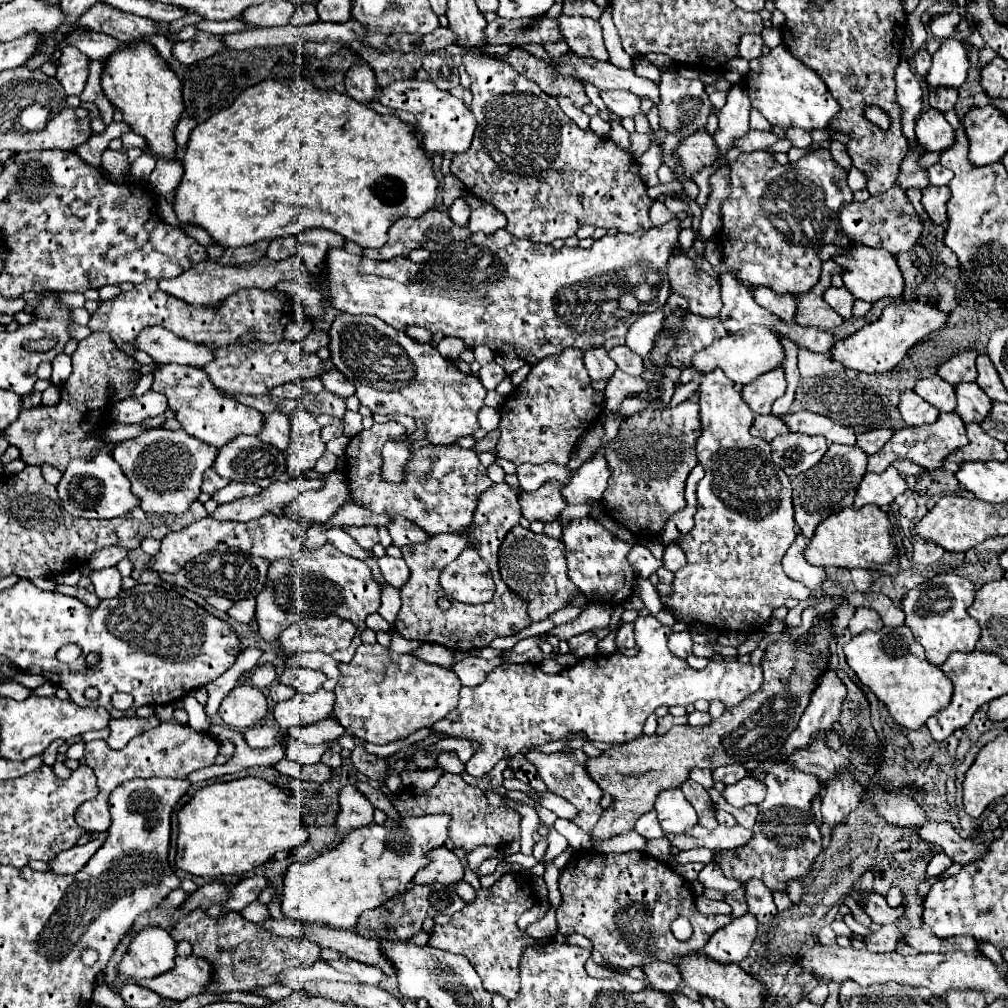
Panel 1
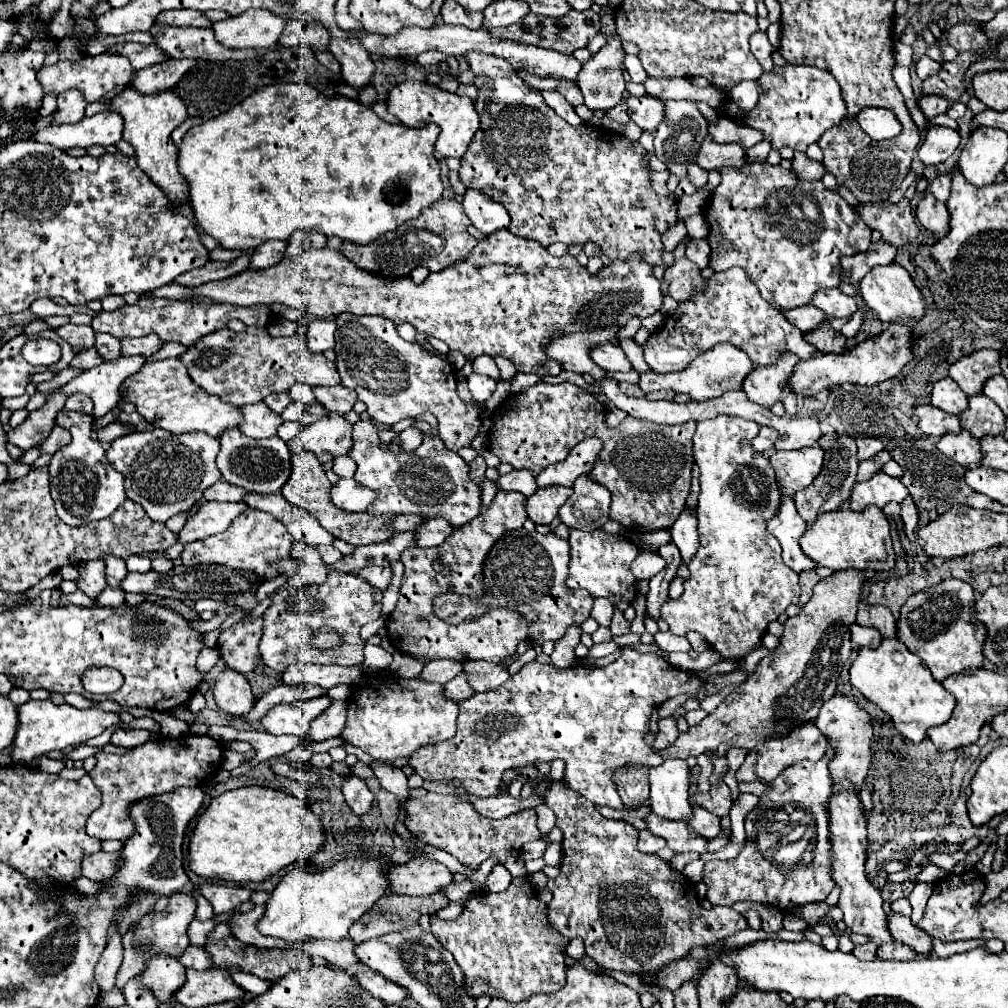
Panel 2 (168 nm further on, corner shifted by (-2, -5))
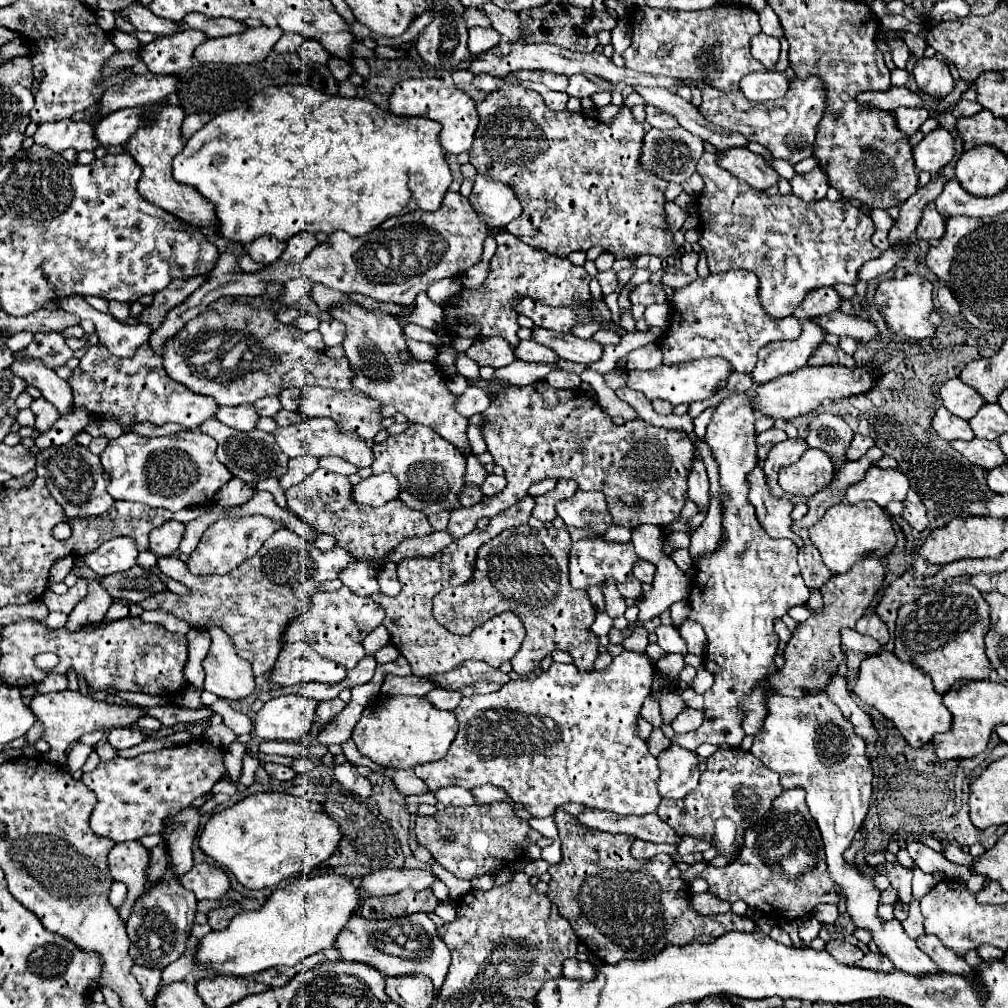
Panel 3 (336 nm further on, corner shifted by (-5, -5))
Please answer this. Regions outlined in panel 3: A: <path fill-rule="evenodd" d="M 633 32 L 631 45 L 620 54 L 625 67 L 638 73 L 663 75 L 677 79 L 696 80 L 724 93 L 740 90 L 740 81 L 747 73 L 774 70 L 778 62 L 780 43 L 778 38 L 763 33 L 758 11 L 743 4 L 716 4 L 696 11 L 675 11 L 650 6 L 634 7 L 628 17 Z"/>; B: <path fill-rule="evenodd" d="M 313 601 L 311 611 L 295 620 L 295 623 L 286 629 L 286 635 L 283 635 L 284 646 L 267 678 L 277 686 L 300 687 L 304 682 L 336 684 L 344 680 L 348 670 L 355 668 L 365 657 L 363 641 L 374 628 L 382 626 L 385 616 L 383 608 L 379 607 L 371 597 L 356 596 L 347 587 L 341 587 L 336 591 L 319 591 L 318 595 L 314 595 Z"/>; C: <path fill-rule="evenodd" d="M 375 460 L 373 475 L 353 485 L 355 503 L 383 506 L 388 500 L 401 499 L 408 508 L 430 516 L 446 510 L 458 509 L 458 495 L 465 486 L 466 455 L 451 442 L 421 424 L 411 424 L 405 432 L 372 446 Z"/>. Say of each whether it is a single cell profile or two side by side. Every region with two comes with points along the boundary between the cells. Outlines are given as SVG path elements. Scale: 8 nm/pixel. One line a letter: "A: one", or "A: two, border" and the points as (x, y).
A: two, border (761, 32), (750, 40), (749, 50), (766, 69)
B: two, border (284, 643), (304, 641), (316, 653), (332, 659), (347, 670)
C: two, border (373, 475), (382, 472), (391, 473), (396, 478), (400, 487), (398, 498)

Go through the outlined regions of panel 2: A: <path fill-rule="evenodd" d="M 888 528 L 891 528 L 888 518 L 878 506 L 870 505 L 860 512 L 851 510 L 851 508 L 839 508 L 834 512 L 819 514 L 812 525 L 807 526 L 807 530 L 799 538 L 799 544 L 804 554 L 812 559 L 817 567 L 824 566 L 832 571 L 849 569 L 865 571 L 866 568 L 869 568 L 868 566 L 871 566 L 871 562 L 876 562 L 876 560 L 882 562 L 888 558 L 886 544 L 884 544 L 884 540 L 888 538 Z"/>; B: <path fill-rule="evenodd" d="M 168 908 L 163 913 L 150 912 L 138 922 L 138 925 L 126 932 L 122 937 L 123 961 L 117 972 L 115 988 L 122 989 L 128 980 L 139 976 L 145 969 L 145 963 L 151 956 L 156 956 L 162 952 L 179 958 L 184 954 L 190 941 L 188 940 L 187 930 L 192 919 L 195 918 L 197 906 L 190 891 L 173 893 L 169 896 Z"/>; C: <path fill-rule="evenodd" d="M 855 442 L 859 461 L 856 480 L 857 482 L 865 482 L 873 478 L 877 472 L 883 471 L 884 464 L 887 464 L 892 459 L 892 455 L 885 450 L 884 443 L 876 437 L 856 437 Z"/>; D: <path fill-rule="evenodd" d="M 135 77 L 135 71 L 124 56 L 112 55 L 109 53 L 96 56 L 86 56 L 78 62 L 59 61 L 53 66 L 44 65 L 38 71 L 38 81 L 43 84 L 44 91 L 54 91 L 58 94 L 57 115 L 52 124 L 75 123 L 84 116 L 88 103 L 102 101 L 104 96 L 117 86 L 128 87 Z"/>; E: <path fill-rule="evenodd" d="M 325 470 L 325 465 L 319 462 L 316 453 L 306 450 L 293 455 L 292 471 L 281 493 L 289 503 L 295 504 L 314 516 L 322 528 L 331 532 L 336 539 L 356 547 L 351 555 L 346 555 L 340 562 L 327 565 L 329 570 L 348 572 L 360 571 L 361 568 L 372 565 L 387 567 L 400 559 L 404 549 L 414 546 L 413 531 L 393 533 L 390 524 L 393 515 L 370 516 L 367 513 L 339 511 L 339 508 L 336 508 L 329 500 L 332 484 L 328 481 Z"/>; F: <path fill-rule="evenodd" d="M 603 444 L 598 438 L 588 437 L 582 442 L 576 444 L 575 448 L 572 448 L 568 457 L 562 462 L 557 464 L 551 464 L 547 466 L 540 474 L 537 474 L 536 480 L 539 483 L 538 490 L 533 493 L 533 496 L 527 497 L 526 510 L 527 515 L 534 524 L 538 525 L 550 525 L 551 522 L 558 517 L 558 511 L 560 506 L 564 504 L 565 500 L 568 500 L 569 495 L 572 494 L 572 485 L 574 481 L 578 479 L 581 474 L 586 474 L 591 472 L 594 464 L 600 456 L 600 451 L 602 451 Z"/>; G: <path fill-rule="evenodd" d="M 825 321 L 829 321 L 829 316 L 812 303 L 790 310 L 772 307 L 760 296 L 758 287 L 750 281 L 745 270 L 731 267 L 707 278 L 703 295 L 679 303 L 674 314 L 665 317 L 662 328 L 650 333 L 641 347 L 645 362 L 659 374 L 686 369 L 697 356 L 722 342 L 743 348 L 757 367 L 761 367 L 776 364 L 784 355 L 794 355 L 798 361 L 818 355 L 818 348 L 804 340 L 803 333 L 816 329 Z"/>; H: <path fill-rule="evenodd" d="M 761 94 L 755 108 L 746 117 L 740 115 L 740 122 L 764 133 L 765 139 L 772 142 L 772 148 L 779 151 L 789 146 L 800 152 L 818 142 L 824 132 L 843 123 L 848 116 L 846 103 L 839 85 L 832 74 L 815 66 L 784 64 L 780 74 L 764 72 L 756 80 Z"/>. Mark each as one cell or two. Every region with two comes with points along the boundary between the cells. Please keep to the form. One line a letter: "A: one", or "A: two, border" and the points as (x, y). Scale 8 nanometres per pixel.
A: one
B: one
C: two, border (884, 449), (870, 458), (859, 461)
D: two, border (58, 95), (65, 89), (75, 87), (81, 91), (83, 97), (89, 102)
E: two, border (393, 533), (388, 539), (383, 541), (358, 545), (356, 547)
F: two, border (539, 487), (545, 485), (570, 487)
G: two, border (781, 310), (781, 313), (803, 332)
H: one

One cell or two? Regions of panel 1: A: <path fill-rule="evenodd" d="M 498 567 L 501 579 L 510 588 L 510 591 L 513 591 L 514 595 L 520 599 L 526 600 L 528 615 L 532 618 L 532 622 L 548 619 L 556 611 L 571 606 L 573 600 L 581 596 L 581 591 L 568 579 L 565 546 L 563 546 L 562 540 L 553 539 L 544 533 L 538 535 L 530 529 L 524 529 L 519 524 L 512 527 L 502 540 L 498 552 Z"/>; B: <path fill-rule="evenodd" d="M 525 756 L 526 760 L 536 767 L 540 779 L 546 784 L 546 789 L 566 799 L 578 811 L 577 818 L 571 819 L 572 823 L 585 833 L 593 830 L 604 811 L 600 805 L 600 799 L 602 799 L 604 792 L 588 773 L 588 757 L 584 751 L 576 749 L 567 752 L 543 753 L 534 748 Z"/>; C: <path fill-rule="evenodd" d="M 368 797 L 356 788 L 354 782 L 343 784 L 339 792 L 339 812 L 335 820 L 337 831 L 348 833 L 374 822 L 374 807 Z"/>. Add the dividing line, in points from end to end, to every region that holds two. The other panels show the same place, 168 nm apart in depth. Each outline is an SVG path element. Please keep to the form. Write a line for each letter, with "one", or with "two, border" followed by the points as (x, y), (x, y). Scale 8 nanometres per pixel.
A: one
B: one
C: one

